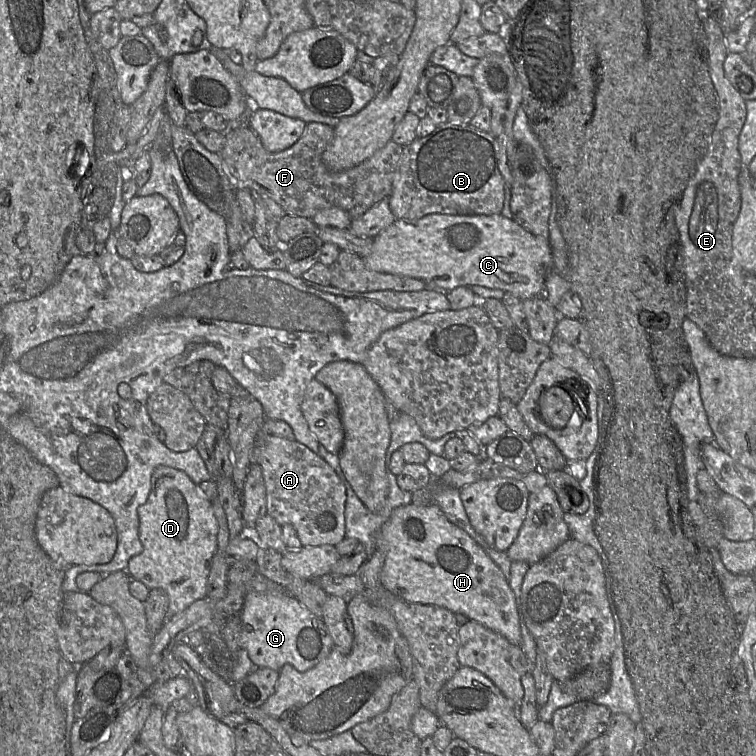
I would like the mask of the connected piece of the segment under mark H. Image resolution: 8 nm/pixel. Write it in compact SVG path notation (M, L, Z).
M405 504L394 509L380 529L377 548L384 556L380 582L386 590L407 602L439 606L454 614L462 614L499 633L510 643L521 646L519 600L509 582L483 548L464 530L452 524L437 505Z

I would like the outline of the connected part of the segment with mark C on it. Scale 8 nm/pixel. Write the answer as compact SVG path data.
M429 214L418 220L396 219L373 239L370 255L362 258L368 269L420 279L426 284L435 284L448 292L456 287L477 285L502 290L523 301L544 294L546 277L553 270L549 239L531 234L514 219L501 214Z

